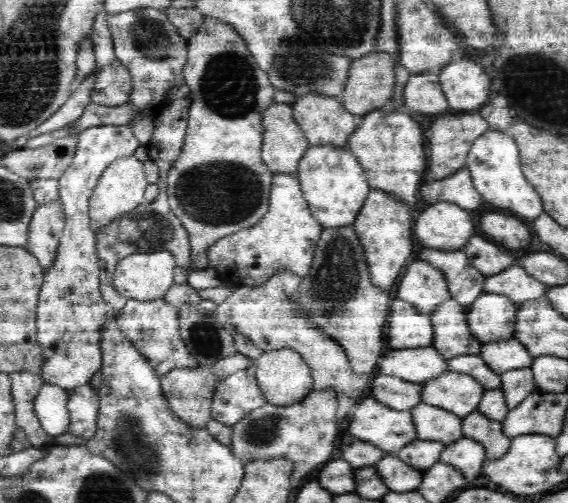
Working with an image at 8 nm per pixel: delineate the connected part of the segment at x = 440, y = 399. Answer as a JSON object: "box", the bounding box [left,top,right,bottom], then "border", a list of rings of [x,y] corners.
{"box":[422,370,485,417],"border":[[[450,370],[438,378],[422,383],[424,403],[453,411],[459,417],[476,411],[485,392],[485,386],[473,375]]]}

